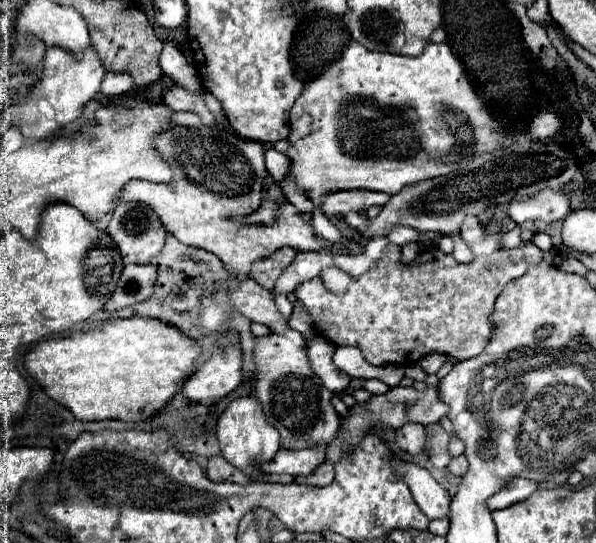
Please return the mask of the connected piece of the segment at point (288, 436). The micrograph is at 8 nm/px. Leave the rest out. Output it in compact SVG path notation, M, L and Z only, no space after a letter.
M296 330L286 334L268 334L256 340L256 396L264 406L266 420L280 432L280 448L318 448L332 440L338 432L340 416L330 406L334 392L322 388L322 380L312 380L314 372L306 356L306 340Z

